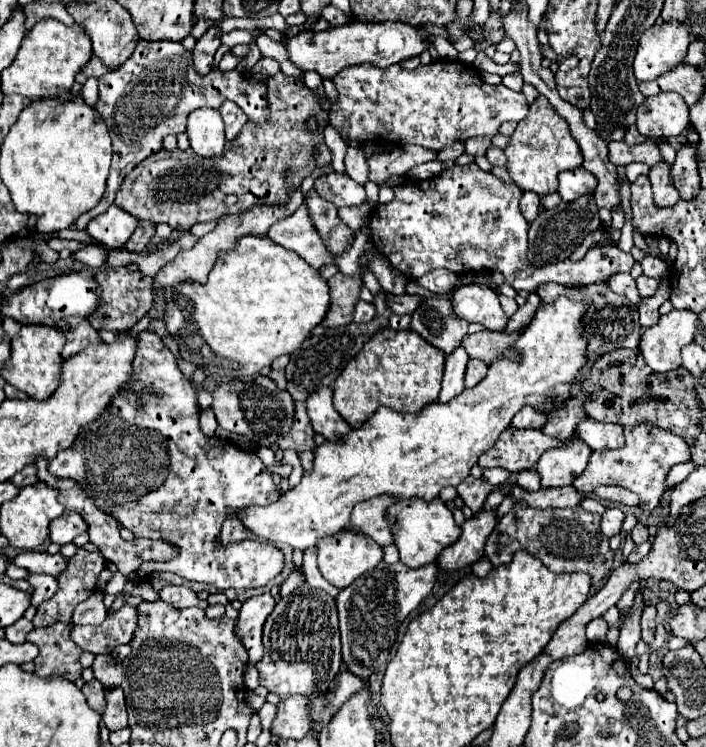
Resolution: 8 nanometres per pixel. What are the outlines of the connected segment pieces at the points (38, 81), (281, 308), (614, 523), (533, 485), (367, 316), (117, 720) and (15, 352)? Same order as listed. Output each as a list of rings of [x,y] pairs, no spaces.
[[[42,19],[22,41],[22,47],[14,63],[2,71],[2,91],[4,95],[18,93],[28,99],[60,97],[74,85],[78,71],[86,67],[92,57],[92,43],[84,27],[64,25],[54,19]]]
[[[242,237],[234,251],[222,253],[208,275],[206,285],[182,283],[174,289],[164,289],[166,329],[176,339],[184,359],[202,367],[206,375],[220,379],[246,379],[260,373],[262,367],[280,355],[294,353],[312,329],[320,325],[330,309],[330,287],[326,279],[308,265],[296,251],[284,249],[268,237]]]
[[[606,509],[602,515],[602,533],[606,537],[614,537],[622,533],[622,523],[624,523],[624,513],[620,509]]]
[[[528,469],[528,471],[520,471],[518,477],[516,477],[516,483],[526,489],[526,491],[538,491],[540,489],[540,479],[538,479],[538,473],[534,469]]]
[[[358,301],[358,309],[356,309],[356,313],[354,313],[354,321],[356,321],[356,323],[370,323],[374,315],[376,315],[376,307],[374,307],[372,303]]]
[[[120,687],[116,689],[108,689],[106,693],[106,701],[108,707],[104,711],[104,723],[110,731],[118,731],[128,727],[128,719],[126,719],[126,705],[124,705],[124,693]]]
[[[6,317],[4,329],[12,339],[12,355],[2,367],[2,377],[16,389],[24,391],[32,399],[46,399],[50,397],[56,387],[60,385],[62,373],[62,347],[64,347],[64,333],[50,325],[24,325],[16,319]]]

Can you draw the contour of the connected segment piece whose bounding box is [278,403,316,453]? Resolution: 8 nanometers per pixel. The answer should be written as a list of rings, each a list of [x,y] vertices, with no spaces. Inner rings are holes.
[[[296,403],[296,417],[294,417],[294,425],[290,429],[290,433],[286,437],[278,439],[278,447],[284,449],[294,449],[296,453],[302,451],[314,451],[314,429],[308,423],[308,415],[306,415],[306,405],[304,403]]]

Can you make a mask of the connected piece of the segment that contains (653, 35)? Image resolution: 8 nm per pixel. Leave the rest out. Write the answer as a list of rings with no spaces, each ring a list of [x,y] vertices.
[[[662,23],[660,27],[646,29],[638,41],[634,57],[634,75],[638,81],[654,81],[684,61],[690,43],[688,25]]]

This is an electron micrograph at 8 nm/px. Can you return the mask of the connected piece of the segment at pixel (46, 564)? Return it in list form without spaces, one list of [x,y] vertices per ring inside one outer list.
[[[24,551],[14,559],[14,565],[28,569],[30,573],[46,573],[52,577],[58,577],[66,569],[68,559],[64,555],[50,555],[50,553],[38,553],[38,551]]]

